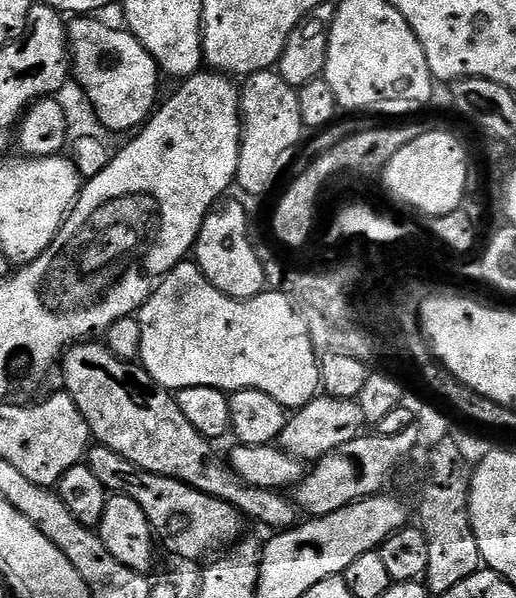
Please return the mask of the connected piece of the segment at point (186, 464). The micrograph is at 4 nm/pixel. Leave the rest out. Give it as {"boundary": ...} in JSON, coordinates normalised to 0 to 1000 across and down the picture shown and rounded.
{"boundary":[[[167,570],[143,574],[128,585],[114,607],[116,620],[120,630],[126,632],[124,659],[140,664],[145,677],[153,677],[153,691],[161,691],[169,704],[174,729],[194,746],[231,758],[231,764],[246,764],[246,771],[254,771],[269,784],[285,784],[285,791],[331,798],[339,804],[360,808],[382,821],[446,841],[452,849],[467,856],[477,870],[492,868],[494,873],[523,881],[523,890],[556,888],[576,880],[579,849],[566,833],[545,821],[471,811],[450,779],[438,769],[434,774],[424,763],[413,761],[411,751],[405,749],[411,747],[407,736],[395,734],[386,717],[378,717],[378,711],[370,711],[370,704],[355,697],[355,684],[347,684],[337,656],[322,654],[306,644],[283,624],[279,614],[264,605],[248,607],[223,597],[223,590],[215,590],[202,572]]]}

